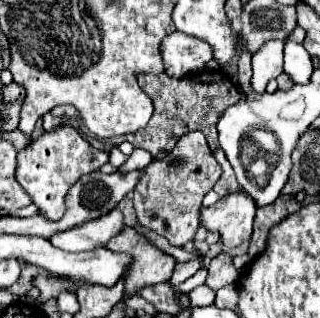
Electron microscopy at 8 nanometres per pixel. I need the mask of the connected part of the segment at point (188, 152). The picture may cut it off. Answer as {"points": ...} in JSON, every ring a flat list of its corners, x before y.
{"points":[[200,130,186,132,166,158,152,160,144,168,144,174,134,188,134,208,138,214,138,222,156,230,172,246,184,248,188,242,194,240,194,234,200,226,198,216,202,198,208,190,214,188,220,174,222,168,208,148,204,134]]}

